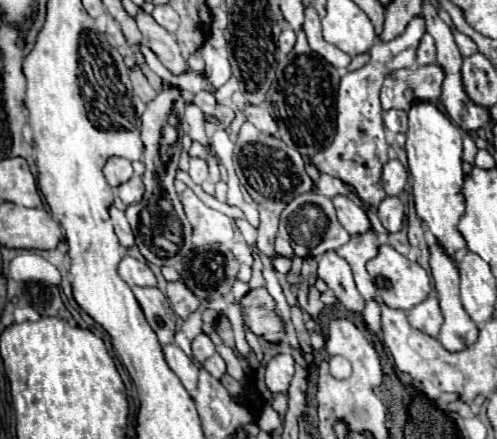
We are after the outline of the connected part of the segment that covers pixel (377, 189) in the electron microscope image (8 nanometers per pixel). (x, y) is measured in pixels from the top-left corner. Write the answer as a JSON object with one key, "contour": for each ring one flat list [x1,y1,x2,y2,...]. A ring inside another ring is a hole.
{"contour":[[414,18,406,30,394,38,392,42,374,42,370,48,370,60,362,68,354,72,346,72,340,80,340,90,338,90,338,130,334,142,318,152,312,158,312,164,322,172,330,174,344,184,352,186,360,200,376,210,380,202,386,198,380,174,384,164,388,162,388,142,386,142,386,128,382,122,382,106,380,106,380,88,386,78,386,74,392,74,400,68,410,68,414,64,414,52,418,48,418,42,424,34,424,20]]}

